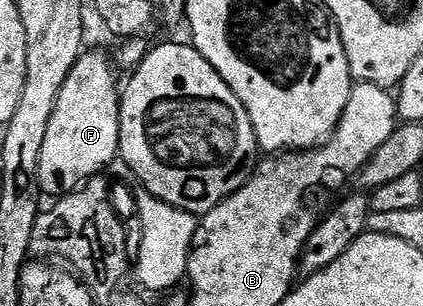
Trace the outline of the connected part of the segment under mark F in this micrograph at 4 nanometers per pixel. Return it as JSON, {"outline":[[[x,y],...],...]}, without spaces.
{"outline":[[[88,49],[86,52],[80,54],[79,59],[77,60],[77,64],[73,64],[73,68],[69,72],[69,76],[65,80],[65,84],[63,85],[63,87],[61,88],[61,92],[57,96],[57,104],[53,108],[53,117],[51,119],[49,119],[49,129],[46,130],[46,132],[45,132],[45,144],[41,144],[41,160],[39,161],[39,189],[40,189],[40,191],[42,191],[42,193],[44,195],[55,194],[54,196],[62,196],[64,194],[69,194],[69,193],[71,193],[72,190],[77,190],[77,189],[79,189],[80,186],[84,185],[84,183],[86,183],[88,178],[94,178],[96,176],[102,175],[104,173],[103,169],[105,169],[107,165],[108,165],[107,166],[107,169],[108,169],[108,167],[110,167],[112,165],[112,163],[114,163],[116,161],[116,159],[119,158],[119,100],[121,97],[121,86],[120,86],[120,83],[119,83],[119,86],[117,83],[115,83],[116,67],[113,65],[113,62],[112,62],[113,67],[111,67],[110,60],[107,59],[106,56],[103,55],[101,51],[99,51],[99,50],[91,50],[90,51],[90,50],[91,49]]]}

